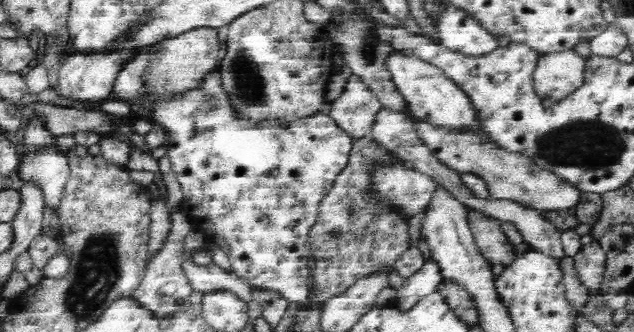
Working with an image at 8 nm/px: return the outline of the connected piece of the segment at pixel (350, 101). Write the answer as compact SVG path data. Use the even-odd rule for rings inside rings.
M351 75L338 99L332 101L329 111L331 118L354 139L370 136L376 114L382 104L369 91L359 76Z

